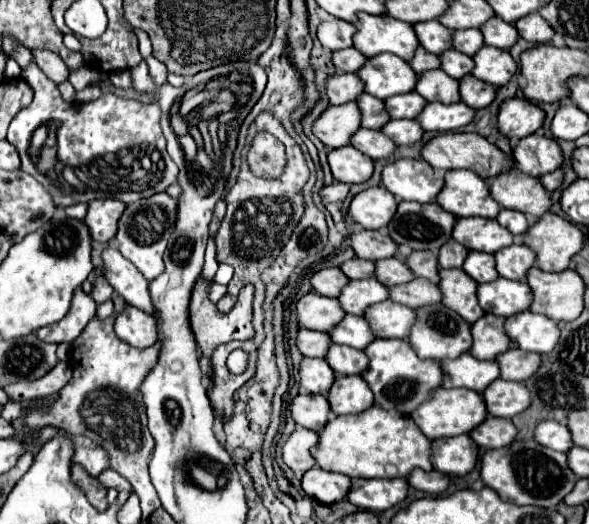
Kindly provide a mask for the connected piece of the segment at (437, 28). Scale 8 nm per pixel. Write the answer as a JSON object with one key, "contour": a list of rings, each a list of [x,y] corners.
{"contour":[[[433,20],[433,22],[419,22],[413,28],[415,28],[415,34],[417,34],[421,46],[427,52],[439,56],[441,52],[453,48],[453,44],[451,44],[451,36],[453,34],[441,22],[437,22],[437,20]]]}

